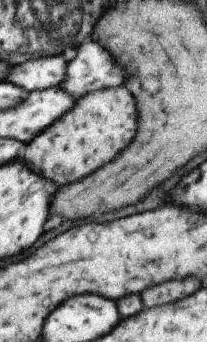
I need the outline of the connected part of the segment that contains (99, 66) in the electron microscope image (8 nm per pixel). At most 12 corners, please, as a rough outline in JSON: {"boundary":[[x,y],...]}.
{"boundary":[[84,41],[59,89],[75,99],[120,87],[127,71]]}

